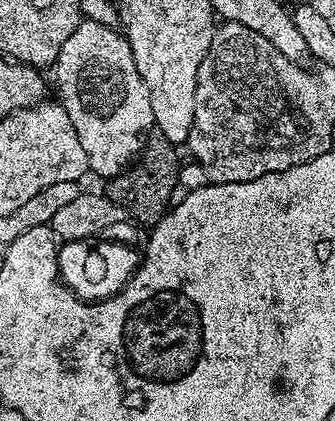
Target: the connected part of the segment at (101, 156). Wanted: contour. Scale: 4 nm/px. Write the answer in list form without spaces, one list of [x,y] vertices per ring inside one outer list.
[[[84,18],[77,29],[69,33],[69,41],[61,45],[61,53],[53,64],[54,71],[55,83],[59,86],[58,98],[65,113],[69,113],[69,121],[73,121],[73,129],[77,129],[77,141],[81,141],[81,149],[85,149],[88,168],[103,179],[119,174],[122,176],[132,166],[141,150],[141,140],[152,130],[155,121],[145,81],[141,81],[141,73],[137,73],[137,65],[126,38],[114,27]]]

